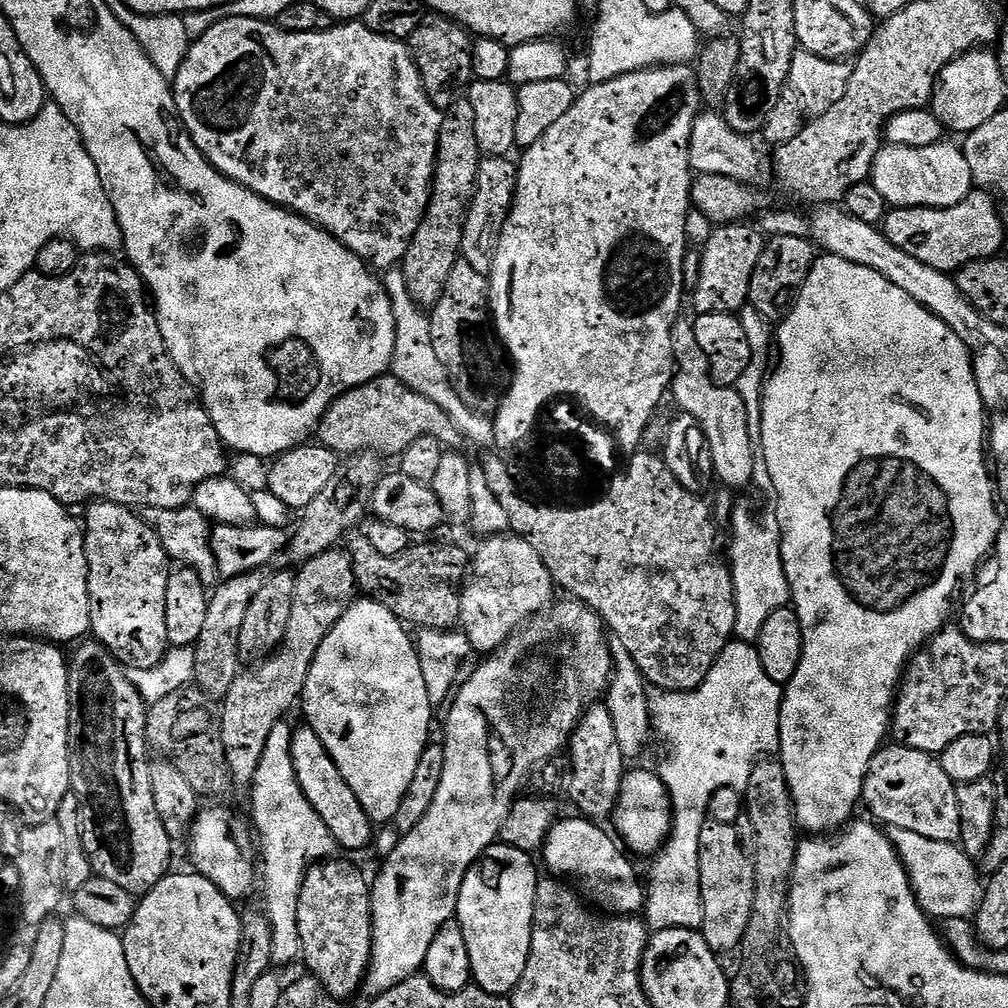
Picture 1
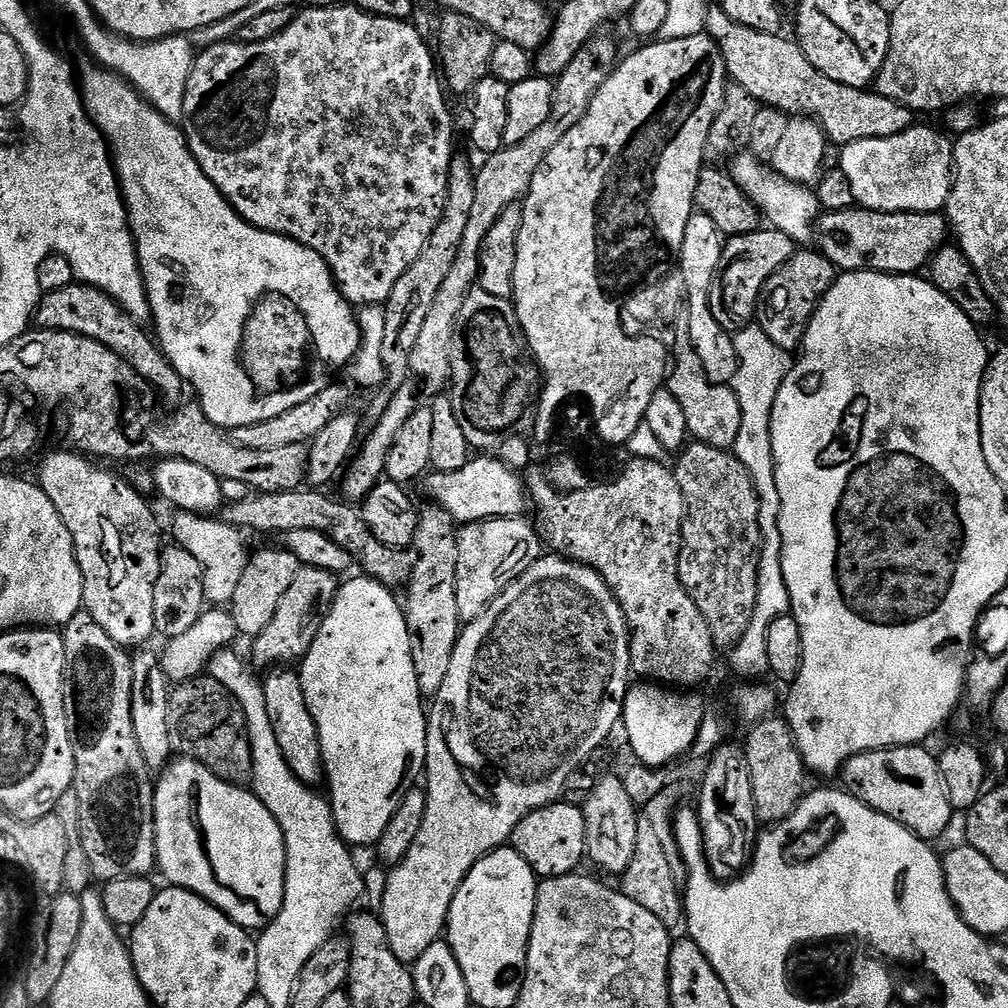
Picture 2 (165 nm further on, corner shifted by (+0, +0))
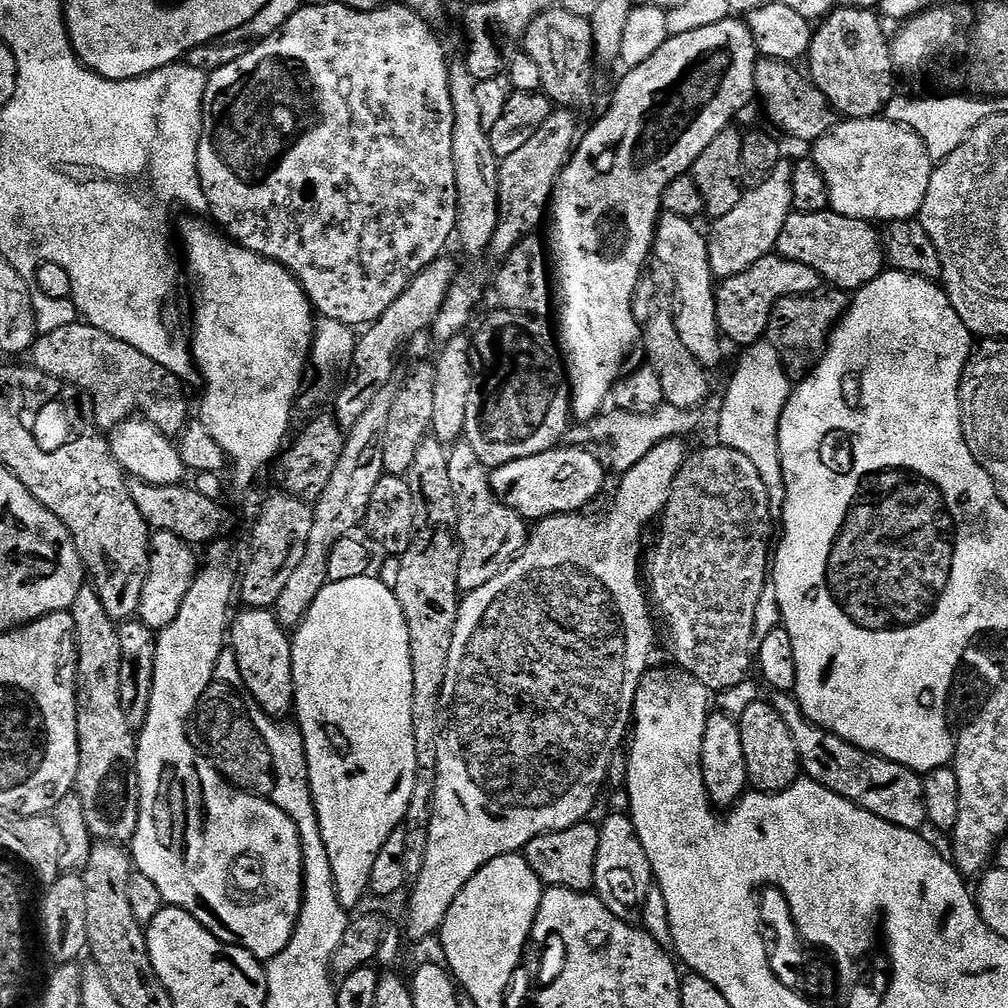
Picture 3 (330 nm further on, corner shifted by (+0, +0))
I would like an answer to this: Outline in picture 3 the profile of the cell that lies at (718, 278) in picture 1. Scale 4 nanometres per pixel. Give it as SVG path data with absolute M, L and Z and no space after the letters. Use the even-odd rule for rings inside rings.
M773 254L754 262L750 270L734 274L720 280L716 289L716 313L721 337L725 341L733 340L739 346L757 344L765 339L774 306L787 296L810 296L822 288L820 276L810 266L802 262L787 260L784 256Z

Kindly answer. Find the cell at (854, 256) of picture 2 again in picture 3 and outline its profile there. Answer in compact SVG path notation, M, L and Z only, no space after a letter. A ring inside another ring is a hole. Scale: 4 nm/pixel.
M831 210L826 212L793 211L778 234L776 252L787 260L802 262L818 273L821 281L828 280L836 290L859 290L878 278L886 268L884 242L877 225L867 220L844 217Z

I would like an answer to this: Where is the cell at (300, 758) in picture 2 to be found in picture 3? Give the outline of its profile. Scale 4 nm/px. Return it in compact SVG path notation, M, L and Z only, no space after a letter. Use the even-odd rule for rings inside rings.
M245 607L230 620L230 651L238 658L240 684L248 687L251 703L268 716L284 718L296 703L294 666L292 665L292 636L278 622L275 611L267 608Z

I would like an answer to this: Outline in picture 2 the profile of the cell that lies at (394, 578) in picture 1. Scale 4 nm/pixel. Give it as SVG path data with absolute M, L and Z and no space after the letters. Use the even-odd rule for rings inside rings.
M303 487L295 488L289 492L261 492L250 494L242 502L233 504L225 503L222 508L223 523L232 528L252 532L277 532L283 534L290 530L318 530L327 534L331 540L338 542L346 554L350 554L365 577L377 580L385 588L393 590L398 586L407 585L412 576L413 557L407 551L397 550L390 546L382 546L374 534L366 526L366 522L360 520L359 507L345 502L343 499L331 500L324 496L323 491L307 490Z

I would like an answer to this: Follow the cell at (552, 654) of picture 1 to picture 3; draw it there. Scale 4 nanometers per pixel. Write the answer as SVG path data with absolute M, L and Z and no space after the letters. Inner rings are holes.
M667 439L654 446L652 450L636 466L629 472L623 473L619 477L620 489L616 492L616 501L609 506L608 512L600 512L597 516L584 516L588 514L565 514L562 516L548 516L546 519L539 521L531 529L528 537L528 545L524 547L519 556L509 564L506 570L502 570L502 574L498 574L498 578L490 578L490 582L486 582L486 586L478 586L478 590L467 593L461 599L460 609L458 610L458 622L454 630L454 643L450 646L450 662L446 670L446 682L444 683L444 702L443 711L446 713L446 723L443 725L440 733L440 741L438 742L438 782L436 783L436 793L434 794L434 814L430 822L430 842L426 842L426 858L422 862L422 870L414 878L411 885L412 897L408 900L408 928L406 926L406 936L410 941L424 940L427 936L435 937L440 931L442 922L446 918L446 914L452 911L454 906L454 898L458 898L458 894L462 890L462 886L466 886L466 882L470 882L470 878L474 878L474 874L478 874L478 870L482 870L482 866L486 866L486 862L490 862L499 856L510 856L513 854L523 853L524 848L535 836L541 836L547 832L557 832L558 830L566 830L575 824L583 824L589 819L588 816L592 812L592 807L596 804L596 799L600 796L600 791L606 788L608 778L608 767L610 766L610 758L616 752L621 751L623 742L630 732L630 725L634 720L634 709L636 707L636 691L640 685L640 680L644 677L644 673L650 667L648 659L652 656L652 616L648 613L648 604L650 608L650 600L646 595L646 584L640 581L640 543L644 540L644 527L647 526L648 520L652 520L663 513L666 502L670 498L670 490L674 478L678 474L678 470L684 465L688 459L689 449L684 449L685 441L683 439Z

